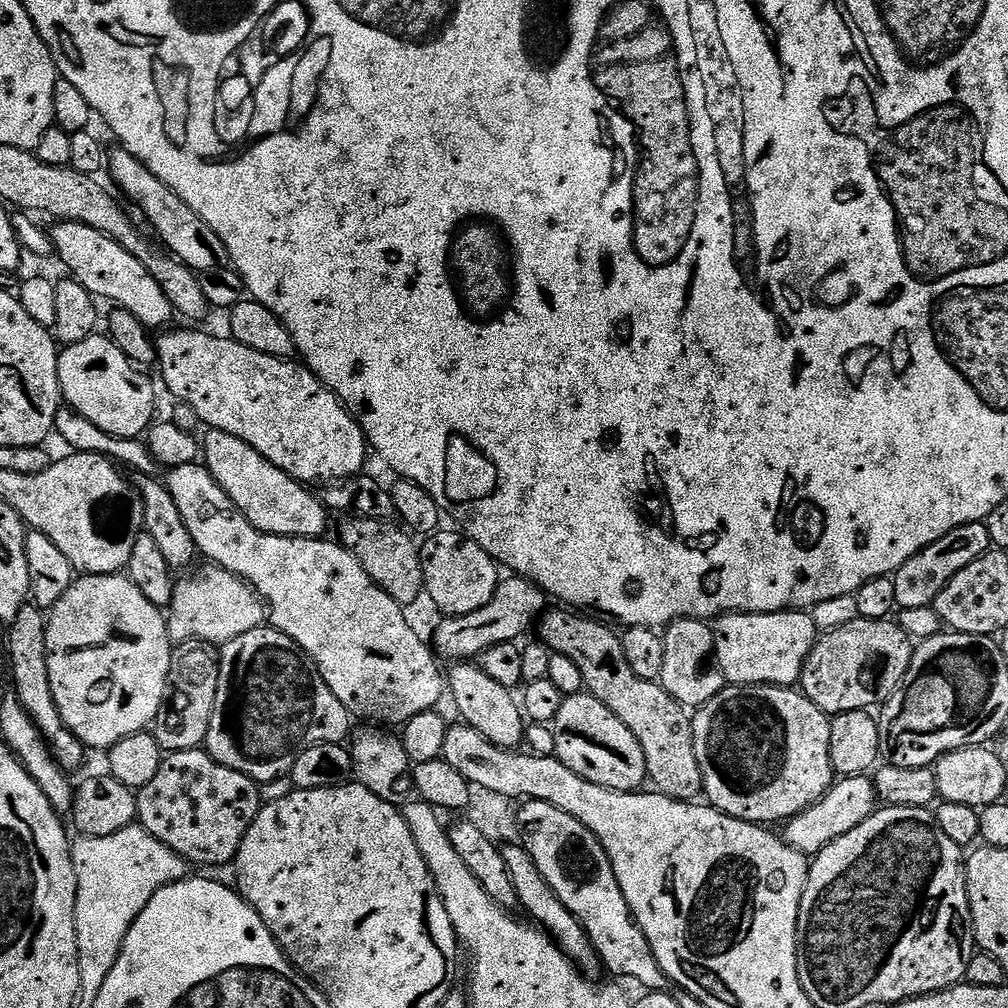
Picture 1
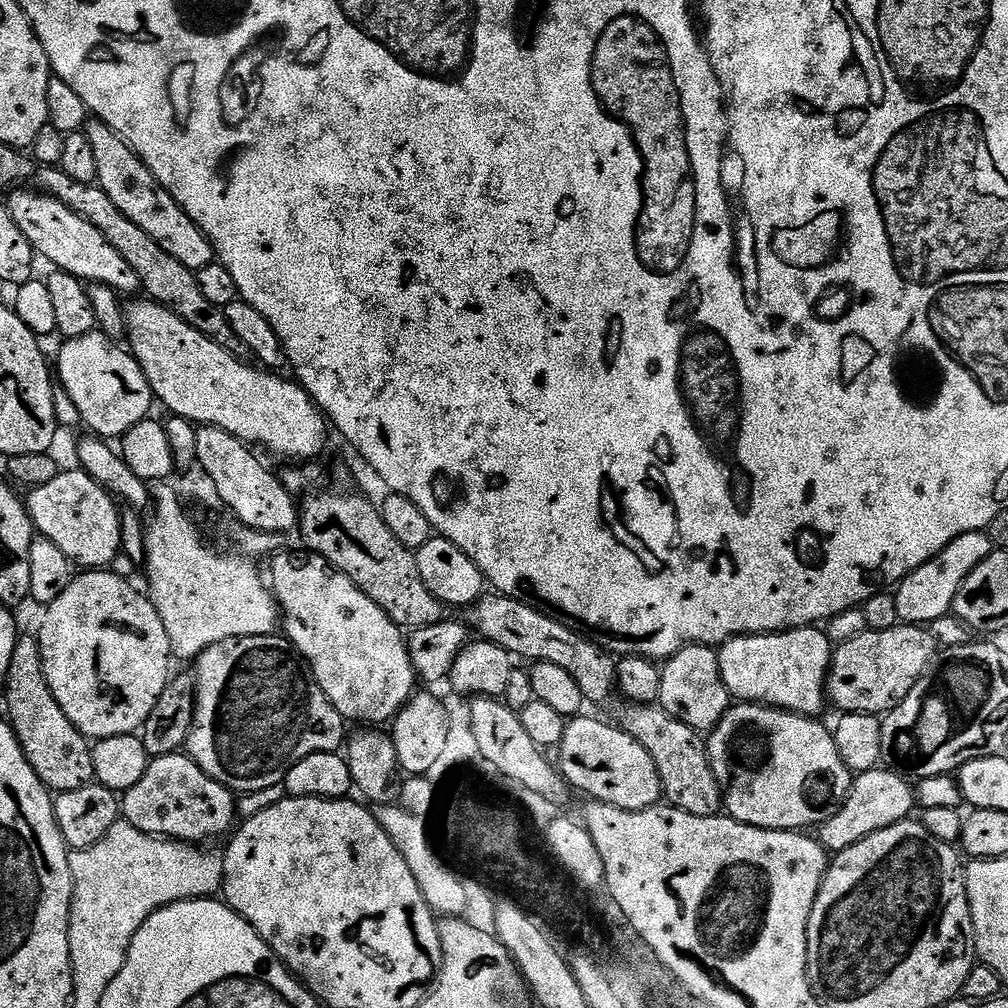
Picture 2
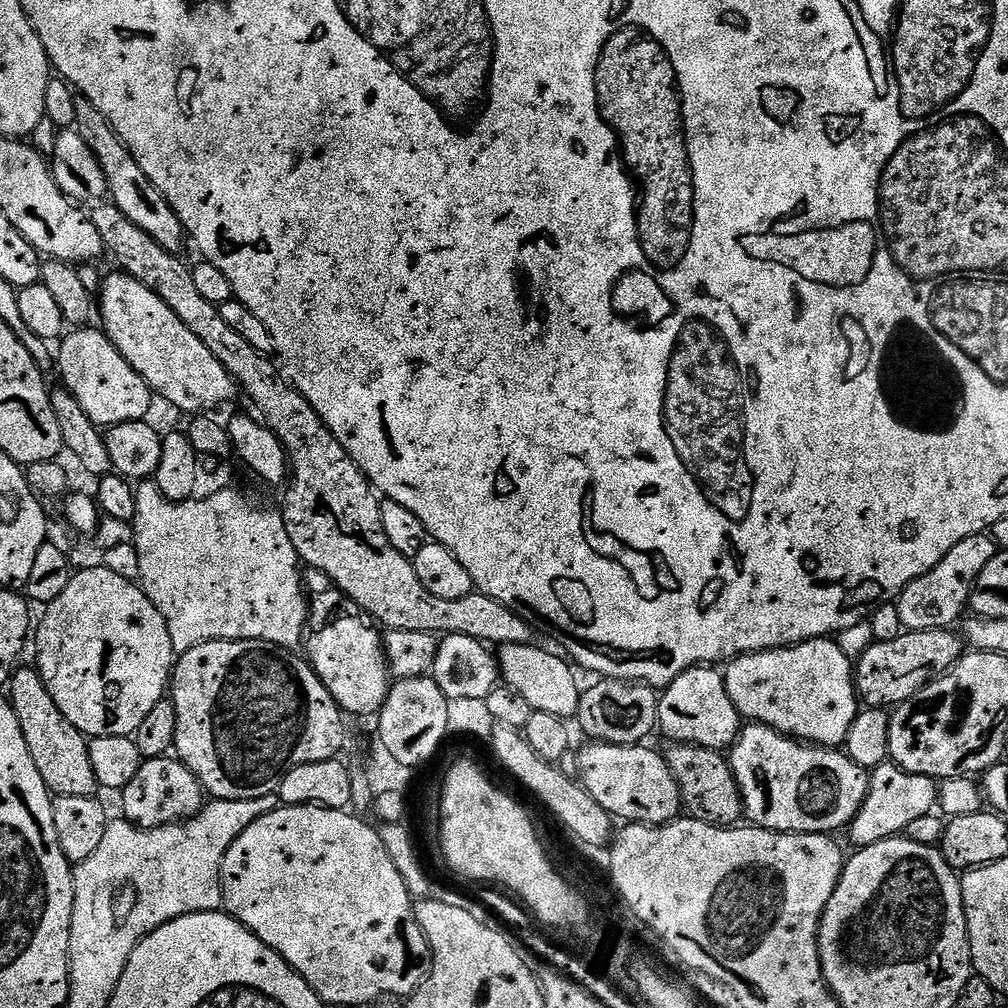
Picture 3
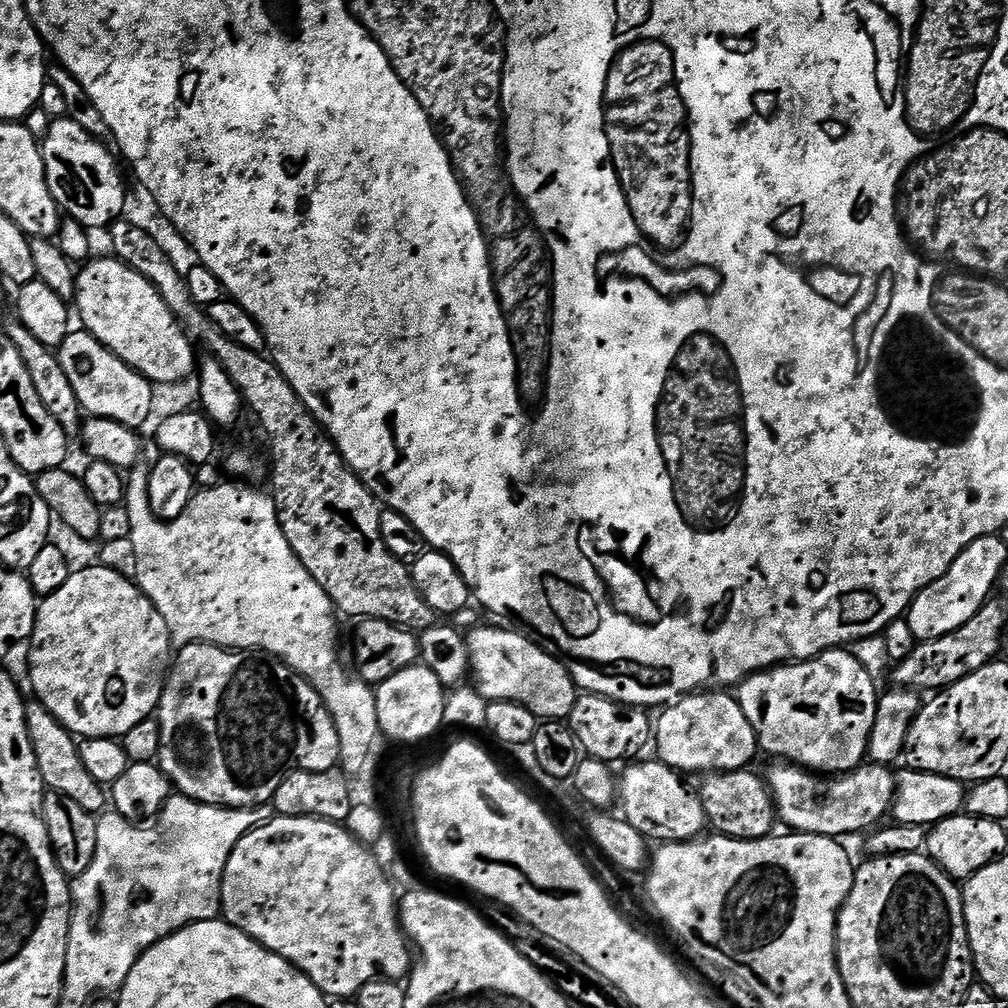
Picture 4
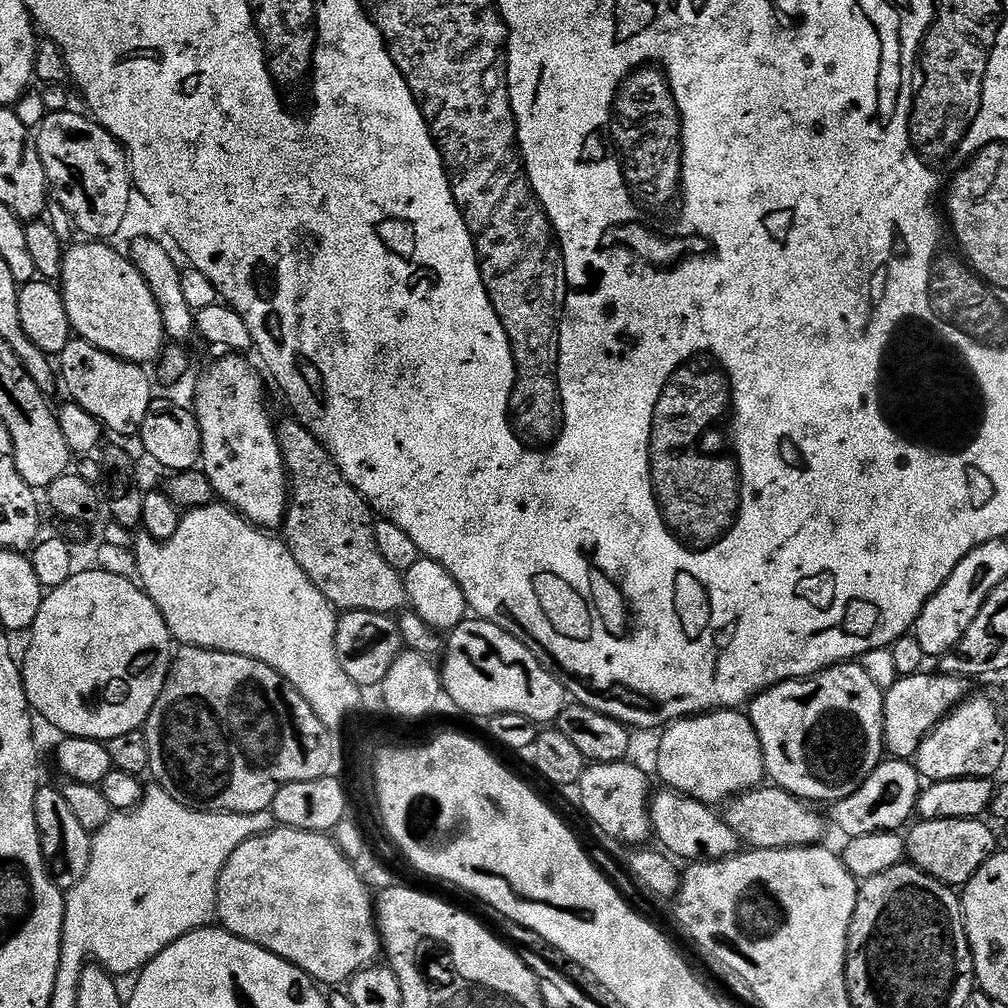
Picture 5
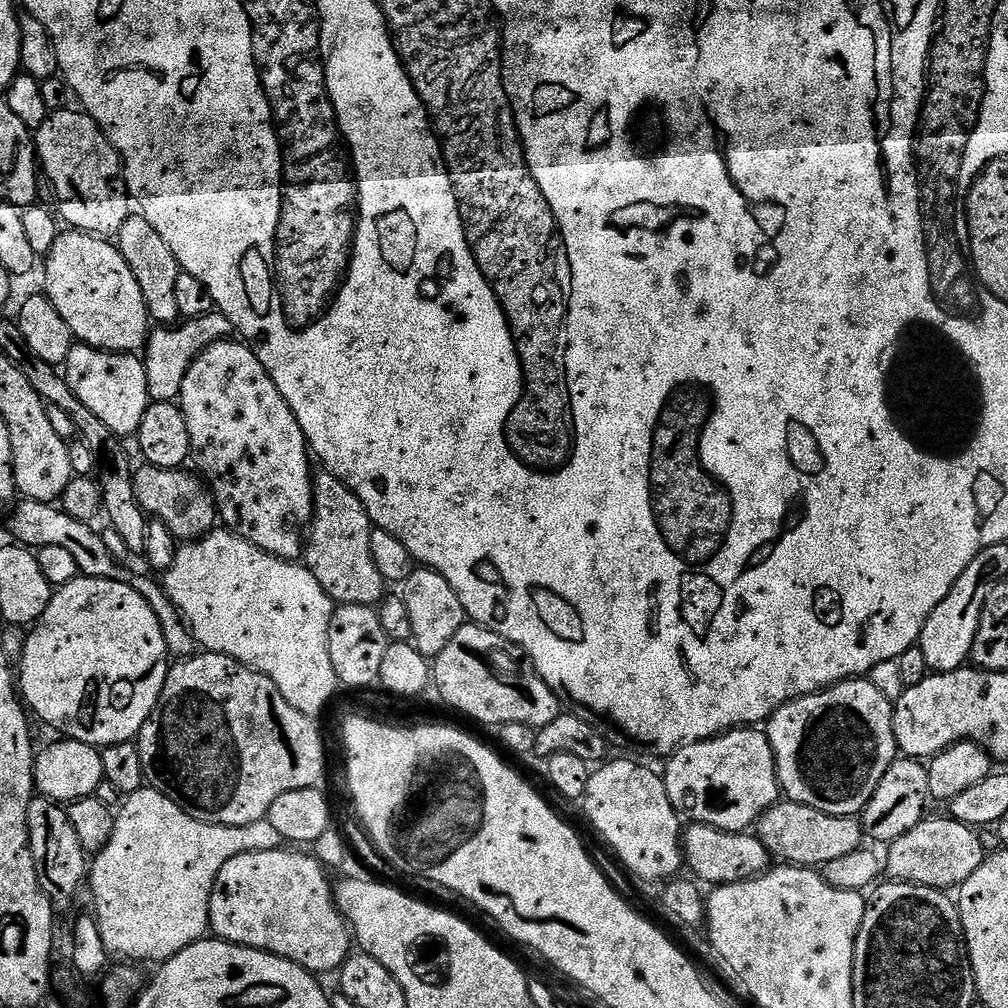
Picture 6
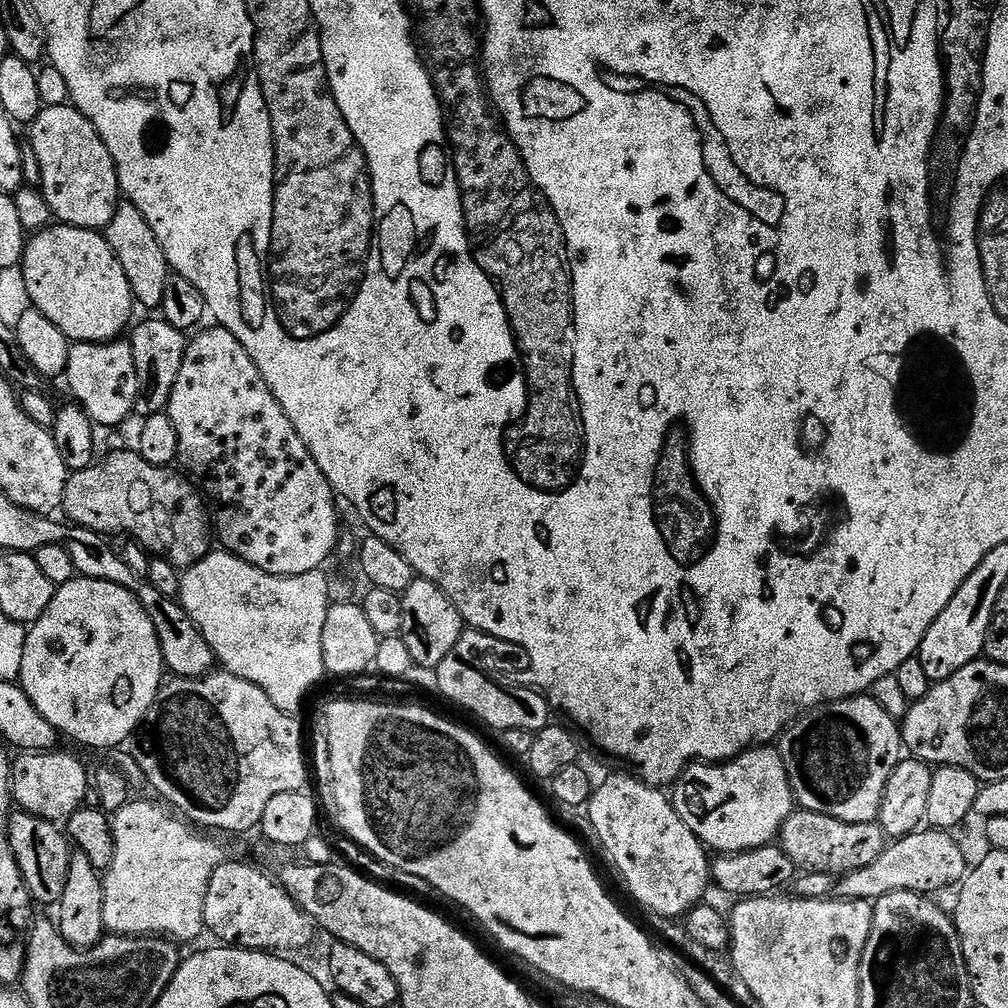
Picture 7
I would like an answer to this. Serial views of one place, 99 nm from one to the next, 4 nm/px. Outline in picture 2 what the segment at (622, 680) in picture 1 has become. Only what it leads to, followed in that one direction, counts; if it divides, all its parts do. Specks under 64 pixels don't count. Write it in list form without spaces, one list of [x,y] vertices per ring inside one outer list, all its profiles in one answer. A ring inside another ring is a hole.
[[[485,594],[475,604],[463,609],[462,620],[479,639],[502,646],[519,659],[521,656],[527,662],[562,666],[562,670],[566,670],[566,674],[578,682],[578,690],[582,690],[589,705],[606,703],[612,692],[614,696],[617,661],[607,651],[604,653],[598,645],[591,644],[586,637],[571,632],[567,628],[569,625],[555,615],[520,598]],[[642,704],[624,706],[618,724],[643,746],[650,758],[654,758],[664,796],[671,807],[681,808],[686,814],[721,815],[724,794],[718,786],[718,778],[714,778],[714,770],[708,761],[708,746],[701,733],[686,726],[686,722],[678,722],[678,718],[671,716],[664,708]]]

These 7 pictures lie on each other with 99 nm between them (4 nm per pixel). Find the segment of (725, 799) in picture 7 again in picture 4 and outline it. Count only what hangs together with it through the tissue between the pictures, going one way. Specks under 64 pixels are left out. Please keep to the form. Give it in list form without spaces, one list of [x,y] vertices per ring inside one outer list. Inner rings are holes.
[[[701,690],[682,696],[679,700],[667,705],[659,713],[661,714],[660,721],[657,719],[654,724],[654,748],[656,744],[655,755],[658,759],[681,774],[737,772],[739,768],[748,768],[751,760],[758,756],[754,726],[750,726],[746,714],[742,714],[739,699],[735,695],[728,695],[732,694],[724,690]]]

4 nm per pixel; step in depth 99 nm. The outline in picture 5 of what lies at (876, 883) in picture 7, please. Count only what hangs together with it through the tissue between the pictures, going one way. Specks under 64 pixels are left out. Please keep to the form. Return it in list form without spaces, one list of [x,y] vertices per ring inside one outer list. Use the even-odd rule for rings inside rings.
[[[934,819],[919,821],[906,836],[906,854],[909,861],[928,876],[952,888],[968,883],[989,856],[993,855],[994,834],[981,819]]]

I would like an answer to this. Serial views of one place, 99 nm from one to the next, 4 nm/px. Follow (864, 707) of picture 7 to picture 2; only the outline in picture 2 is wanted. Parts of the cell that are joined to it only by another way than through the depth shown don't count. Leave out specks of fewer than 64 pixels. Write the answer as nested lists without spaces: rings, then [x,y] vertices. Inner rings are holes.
[[[816,626],[762,636],[736,636],[719,645],[720,673],[729,697],[737,701],[766,704],[770,708],[783,708],[785,712],[816,718],[821,715],[824,700],[826,704],[833,651],[827,631]]]

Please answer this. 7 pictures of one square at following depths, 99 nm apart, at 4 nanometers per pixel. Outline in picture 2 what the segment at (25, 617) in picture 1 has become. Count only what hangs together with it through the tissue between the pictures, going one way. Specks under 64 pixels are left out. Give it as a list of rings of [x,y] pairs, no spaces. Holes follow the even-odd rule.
[[[21,635],[14,646],[14,658],[10,658],[10,670],[2,686],[4,700],[8,703],[6,719],[16,731],[18,742],[44,787],[59,794],[70,790],[82,790],[82,786],[93,783],[94,758],[89,737],[81,734],[66,718],[62,706],[54,698],[46,682],[42,650],[35,635]]]

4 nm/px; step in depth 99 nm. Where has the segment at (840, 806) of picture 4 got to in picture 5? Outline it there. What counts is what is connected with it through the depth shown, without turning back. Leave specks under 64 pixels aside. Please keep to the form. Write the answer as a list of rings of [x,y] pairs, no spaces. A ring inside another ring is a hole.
[[[895,758],[885,759],[866,778],[866,782],[850,798],[840,800],[837,804],[831,805],[832,820],[845,832],[845,837],[861,836],[862,834],[874,834],[875,832],[895,832],[903,829],[903,824],[907,822],[916,812],[916,803],[922,791],[922,777],[916,770],[915,763],[907,760],[898,760]]]

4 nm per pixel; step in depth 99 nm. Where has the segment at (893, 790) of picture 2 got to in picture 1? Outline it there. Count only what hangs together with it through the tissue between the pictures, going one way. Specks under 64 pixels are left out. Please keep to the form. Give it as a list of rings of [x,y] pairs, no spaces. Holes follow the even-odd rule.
[[[867,775],[845,776],[837,779],[828,789],[828,793],[813,808],[799,812],[787,821],[783,825],[782,839],[803,856],[815,858],[822,849],[830,846],[830,842],[842,838],[842,834],[850,834],[854,826],[862,826],[862,822],[866,822],[866,818],[870,818],[877,808],[878,797],[875,783]]]

